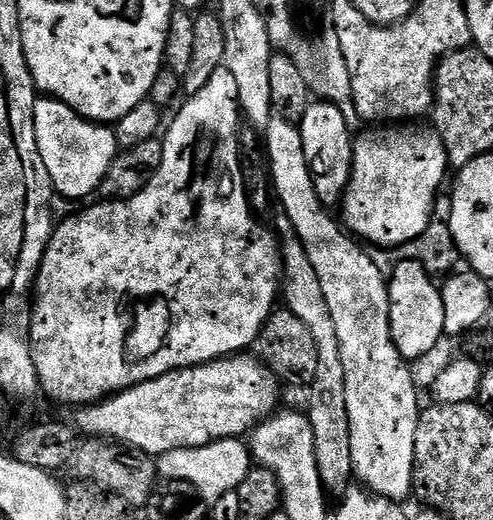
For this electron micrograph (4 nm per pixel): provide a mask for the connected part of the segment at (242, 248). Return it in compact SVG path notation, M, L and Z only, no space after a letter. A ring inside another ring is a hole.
M224 65L215 69L211 81L208 81L205 88L188 96L184 100L185 104L184 102L180 104L181 112L174 117L169 132L167 127L163 135L165 145L163 165L159 165L159 173L151 177L149 184L138 195L130 199L97 201L94 207L89 207L86 211L78 210L69 219L54 226L51 245L47 245L47 253L39 269L35 288L37 296L33 303L33 316L27 334L31 361L35 361L40 390L44 394L46 391L55 402L66 403L67 406L73 407L72 409L99 403L111 395L116 395L118 391L125 391L137 383L158 379L172 371L183 371L187 367L202 367L204 363L213 363L216 359L227 359L230 355L248 352L249 346L252 343L254 346L260 340L265 322L275 310L273 302L276 299L278 302L279 292L283 287L283 264L281 249L274 232L272 230L269 232L261 224L264 222L258 221L250 210L245 177L241 172L241 145L238 134L243 123L243 114L237 102L238 97L239 89L231 69L227 69Z

